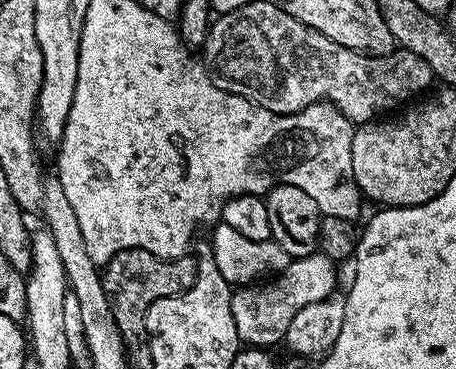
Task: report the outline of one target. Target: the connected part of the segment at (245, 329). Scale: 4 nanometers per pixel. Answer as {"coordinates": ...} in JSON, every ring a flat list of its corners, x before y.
{"coordinates":[[318,252,305,258,292,259,284,272,268,280,234,289,231,316,235,316,238,339,249,348,273,348,276,342,284,339,287,327,299,308,307,308,307,304,334,297,337,270,338,267,326,254]]}

